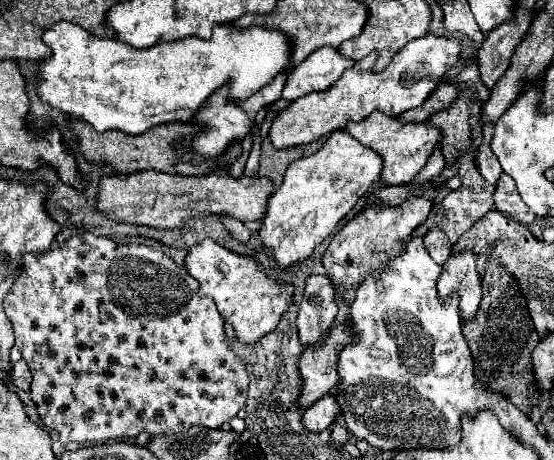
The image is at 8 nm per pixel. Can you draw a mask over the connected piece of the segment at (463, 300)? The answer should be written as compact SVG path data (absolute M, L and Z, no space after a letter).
M471 252L449 256L437 282L437 292L441 300L449 300L449 296L457 294L461 320L473 320L481 300L481 282L475 268L475 258L477 256Z

